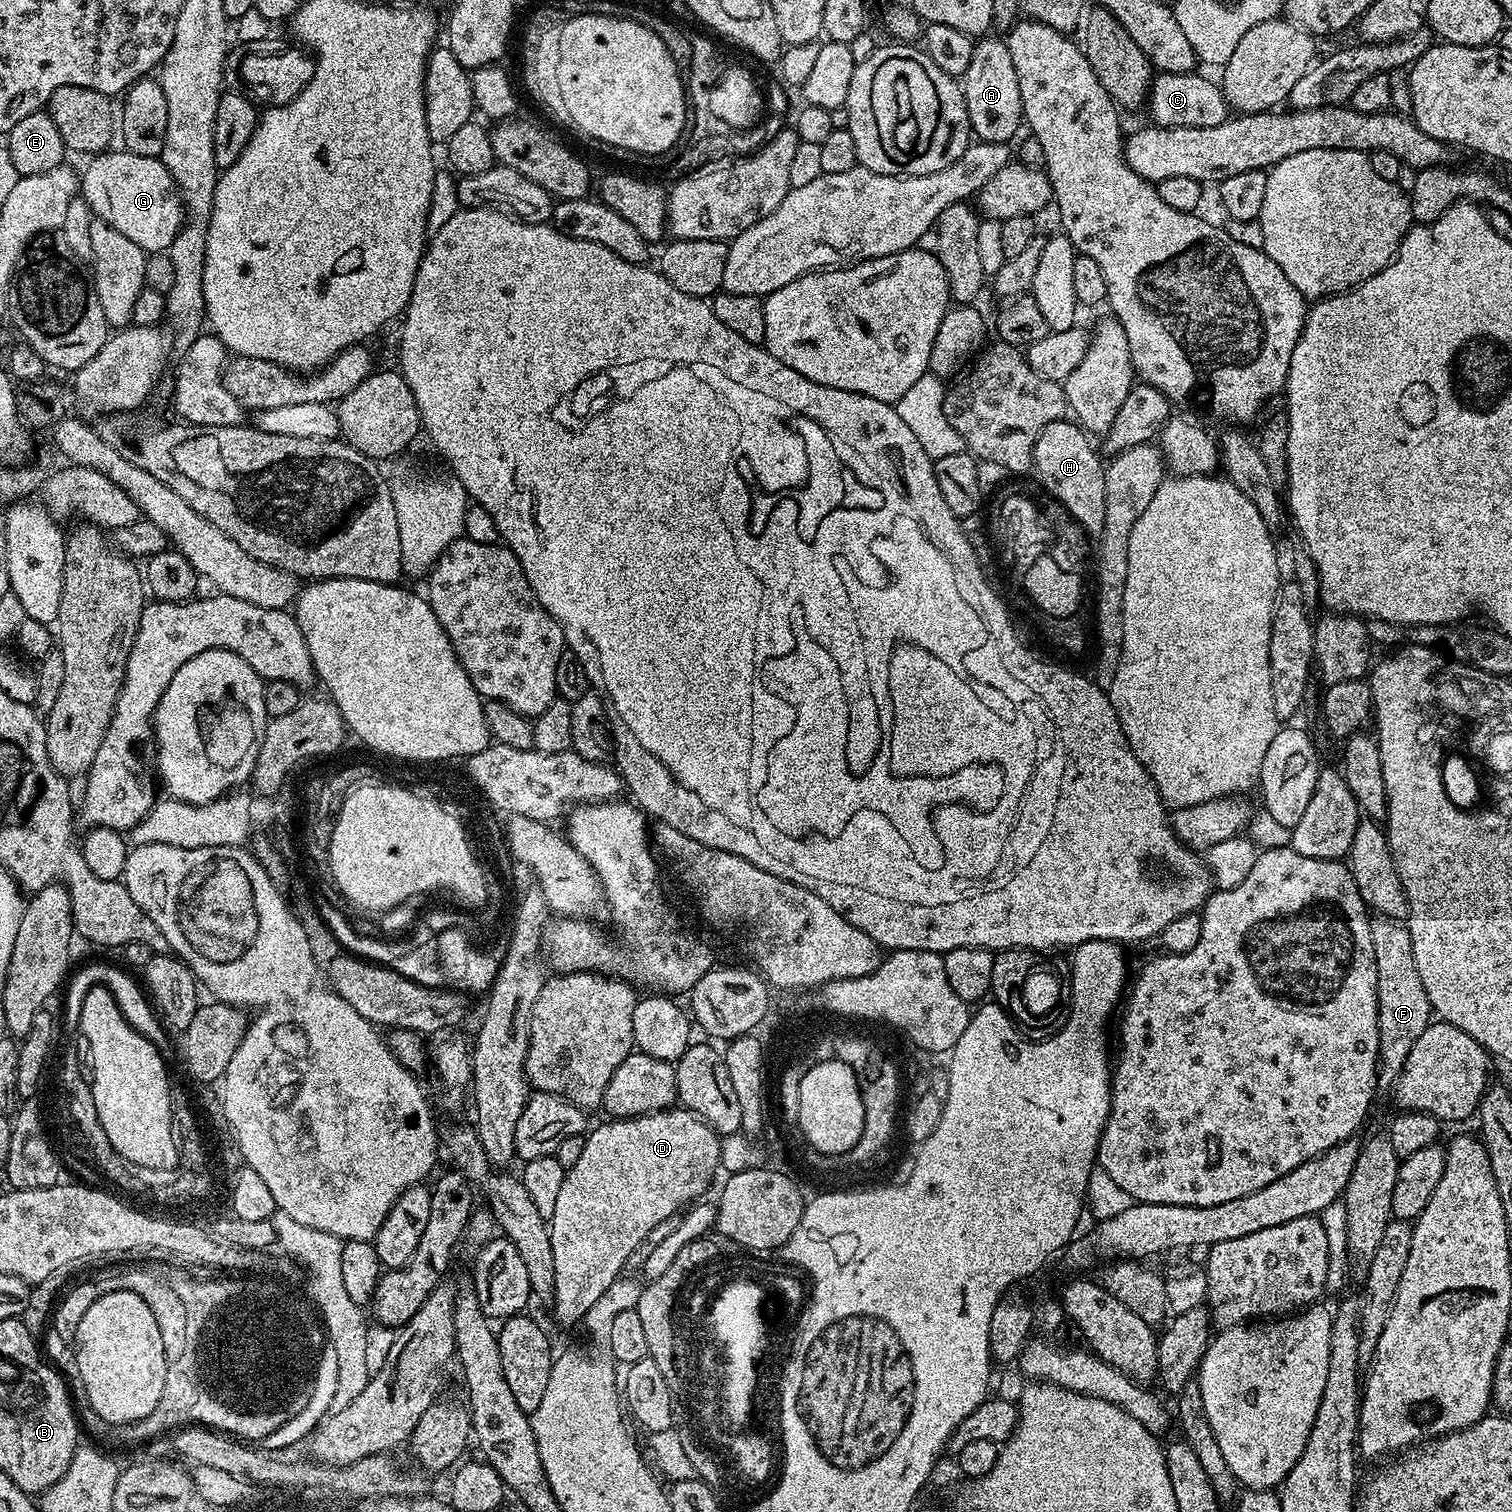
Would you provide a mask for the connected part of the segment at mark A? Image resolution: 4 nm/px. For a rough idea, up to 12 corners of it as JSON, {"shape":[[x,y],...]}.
{"shape":[[980,38],[963,74],[971,135],[1008,144],[1022,128],[1003,39]]}

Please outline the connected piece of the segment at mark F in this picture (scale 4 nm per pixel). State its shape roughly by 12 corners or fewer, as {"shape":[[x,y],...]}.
{"shape":[[1407,923],[1370,926],[1376,1087],[1391,1089],[1434,1013]]}

